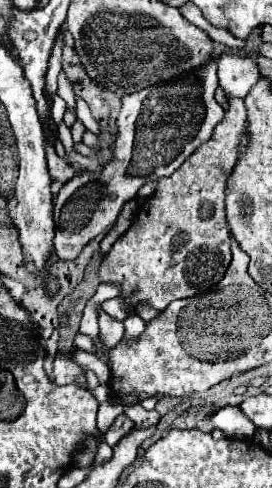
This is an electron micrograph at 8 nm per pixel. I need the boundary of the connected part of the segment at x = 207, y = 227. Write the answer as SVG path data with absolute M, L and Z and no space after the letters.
M239 97L229 101L225 117L213 131L213 137L201 145L191 157L171 175L157 181L155 193L147 199L147 211L139 211L135 223L119 237L119 241L109 249L99 265L99 281L119 285L119 299L127 311L127 317L135 315L139 303L149 303L151 307L163 311L171 301L193 297L219 283L225 275L231 251L229 251L229 225L225 221L225 187L227 179L235 167L239 135L247 119L245 103Z

